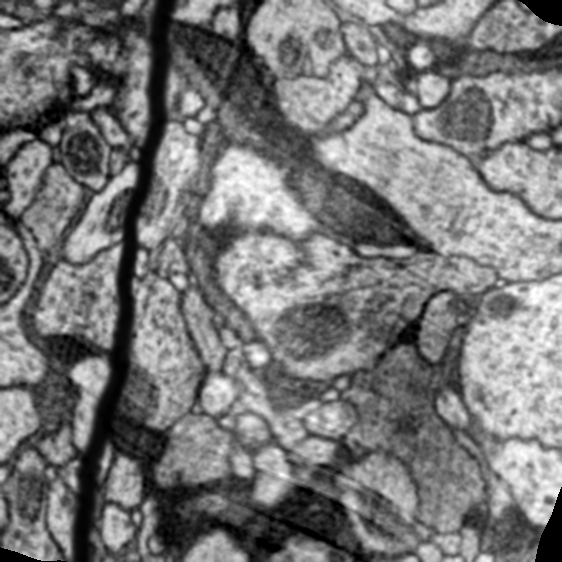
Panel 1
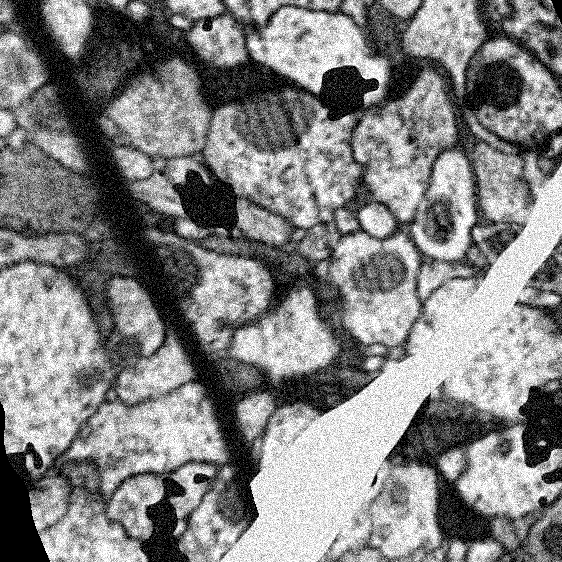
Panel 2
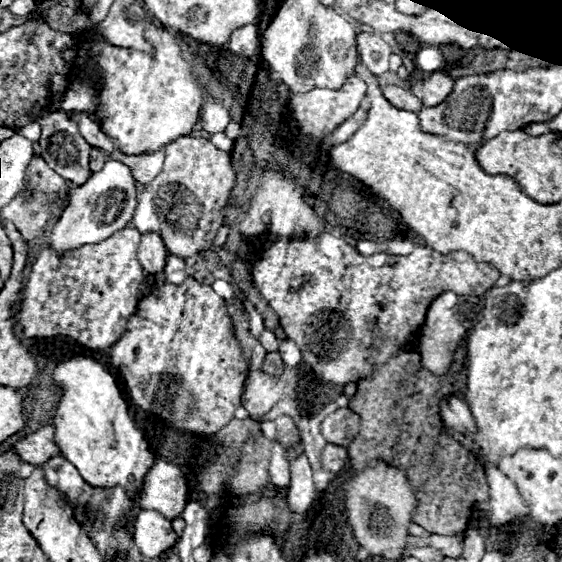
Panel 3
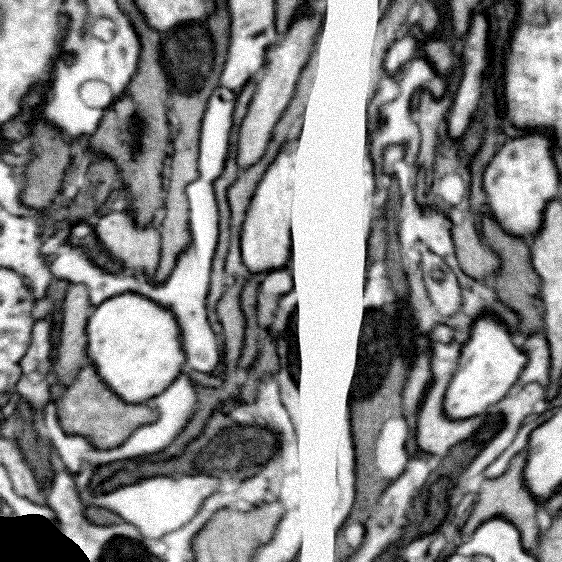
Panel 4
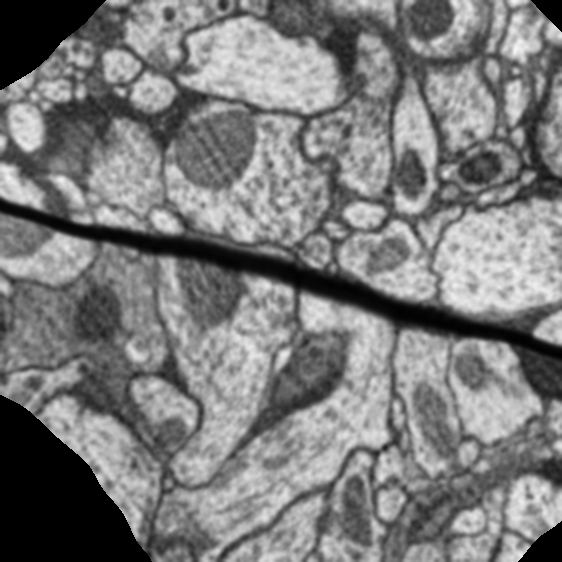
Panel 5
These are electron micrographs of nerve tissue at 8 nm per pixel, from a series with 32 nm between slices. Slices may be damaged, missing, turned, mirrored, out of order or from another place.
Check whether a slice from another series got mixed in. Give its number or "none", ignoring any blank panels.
4

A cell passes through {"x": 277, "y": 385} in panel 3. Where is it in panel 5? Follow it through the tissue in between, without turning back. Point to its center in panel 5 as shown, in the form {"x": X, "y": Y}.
{"x": 164, "y": 222}

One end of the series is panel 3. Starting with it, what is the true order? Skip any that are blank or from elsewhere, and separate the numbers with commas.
3, 1, 2, 5

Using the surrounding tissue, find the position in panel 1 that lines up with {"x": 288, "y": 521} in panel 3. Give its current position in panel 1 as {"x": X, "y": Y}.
{"x": 252, "y": 510}

